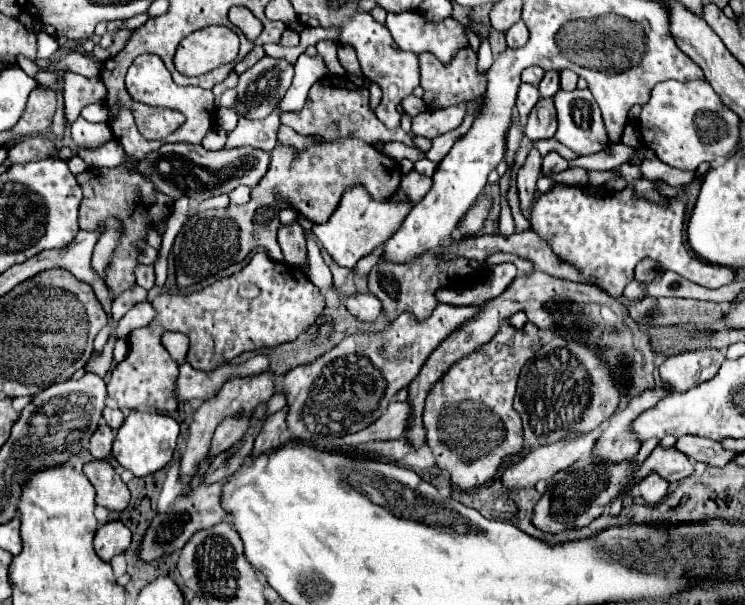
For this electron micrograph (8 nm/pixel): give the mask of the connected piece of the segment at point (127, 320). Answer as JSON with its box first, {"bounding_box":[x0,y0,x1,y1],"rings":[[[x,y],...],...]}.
{"bounding_box":[115,302,155,338],"rings":[[[139,302],[119,320],[115,334],[117,334],[117,338],[127,338],[131,330],[147,326],[153,318],[155,318],[155,312],[153,312],[151,302]]]}

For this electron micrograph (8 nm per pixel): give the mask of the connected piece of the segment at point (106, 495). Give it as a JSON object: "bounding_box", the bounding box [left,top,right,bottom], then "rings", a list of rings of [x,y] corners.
{"bounding_box":[83,460,129,512],"rings":[[[93,460],[83,466],[83,472],[95,486],[95,492],[97,492],[95,502],[99,506],[105,506],[107,510],[117,510],[117,512],[127,508],[129,490],[109,462]]]}

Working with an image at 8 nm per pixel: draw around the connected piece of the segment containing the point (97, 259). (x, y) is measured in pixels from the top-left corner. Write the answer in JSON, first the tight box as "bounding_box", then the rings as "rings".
{"bounding_box":[93,220,121,276],"rings":[[[109,220],[107,222],[107,232],[99,238],[99,242],[95,244],[95,250],[93,250],[93,268],[105,276],[105,268],[107,268],[107,262],[111,258],[111,252],[113,248],[117,246],[117,240],[121,236],[121,224],[117,220]]]}

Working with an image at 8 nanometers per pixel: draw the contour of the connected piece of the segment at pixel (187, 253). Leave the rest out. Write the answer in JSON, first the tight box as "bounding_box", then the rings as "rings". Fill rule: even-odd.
{"bounding_box":[173,140,401,288],"rings":[[[333,140],[307,150],[277,146],[271,156],[271,166],[263,180],[251,190],[249,202],[230,204],[225,208],[225,216],[233,220],[231,224],[215,222],[215,210],[209,210],[191,216],[179,230],[173,244],[175,278],[179,288],[189,288],[209,276],[219,274],[231,264],[243,262],[255,248],[265,248],[269,258],[281,262],[283,256],[277,244],[281,202],[287,202],[297,214],[305,216],[313,224],[325,224],[325,220],[329,220],[337,210],[345,190],[353,188],[353,184],[365,186],[373,200],[385,202],[399,190],[401,182],[399,162],[361,140]],[[277,196],[281,200],[277,200]]]}

